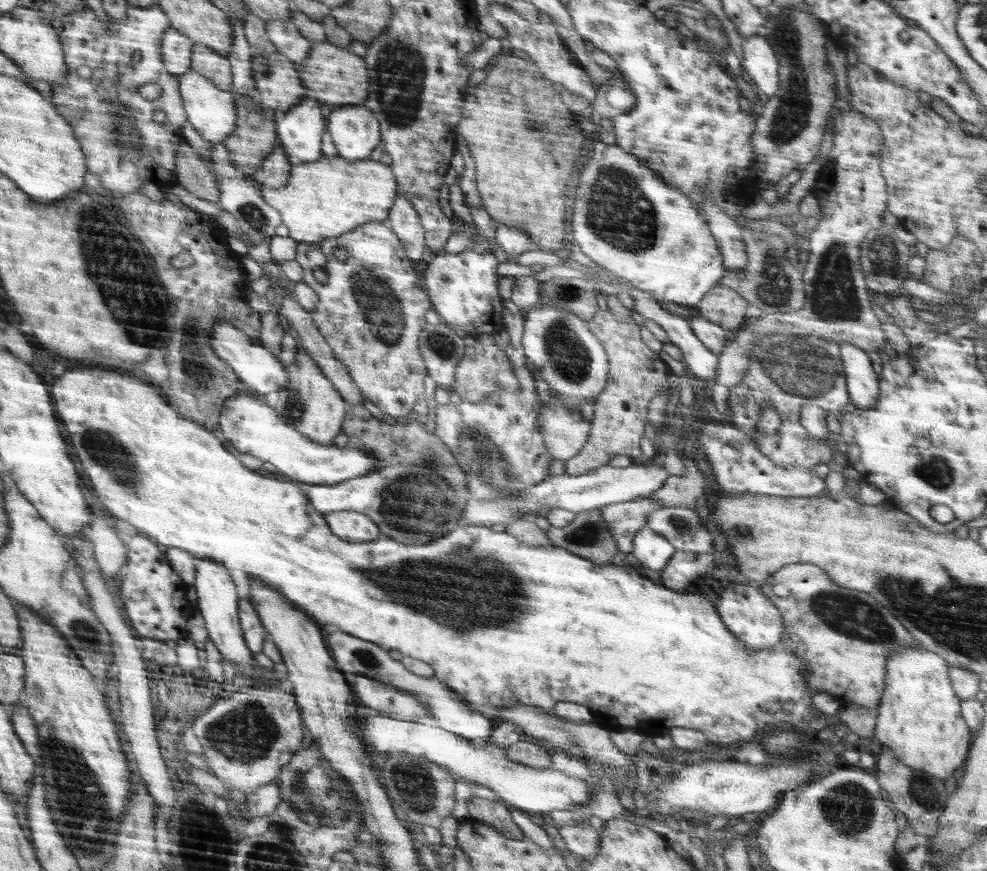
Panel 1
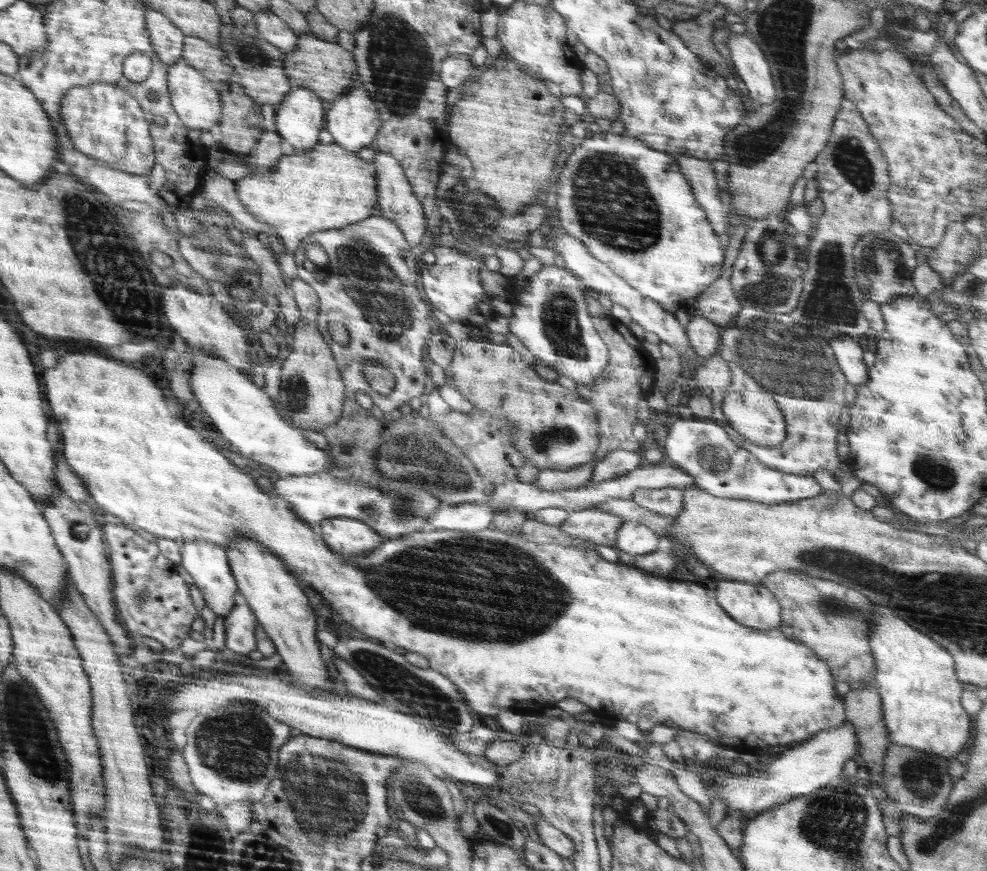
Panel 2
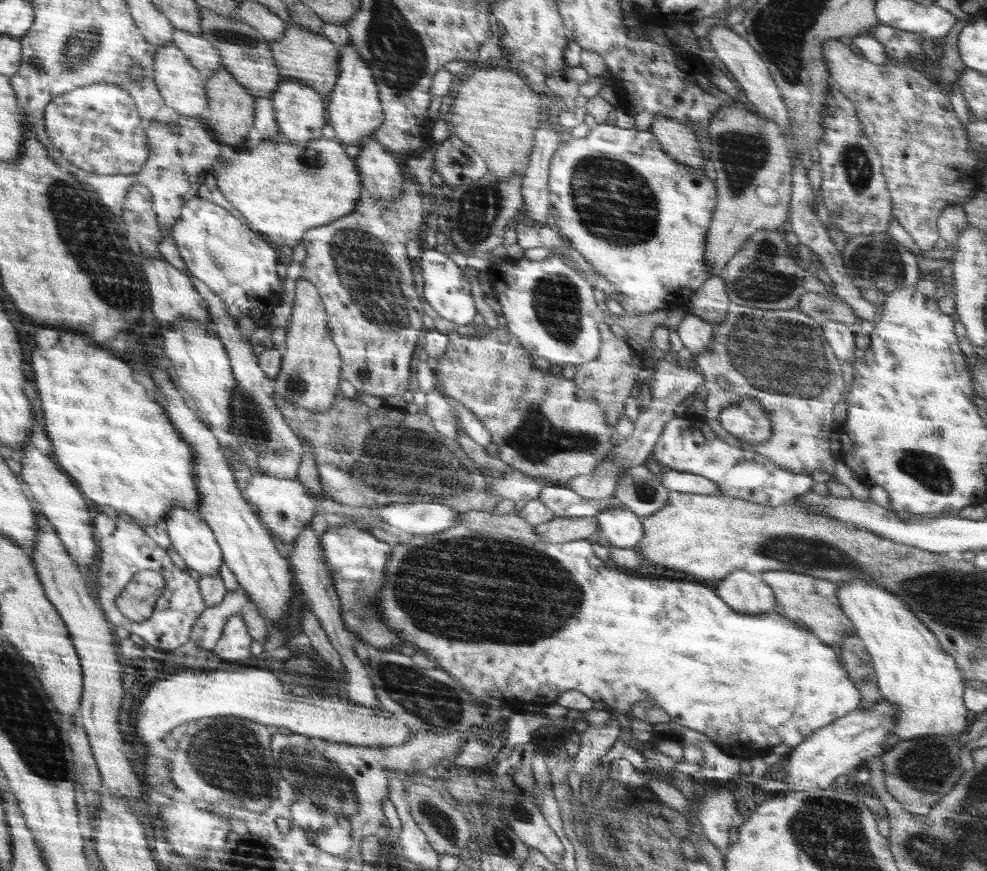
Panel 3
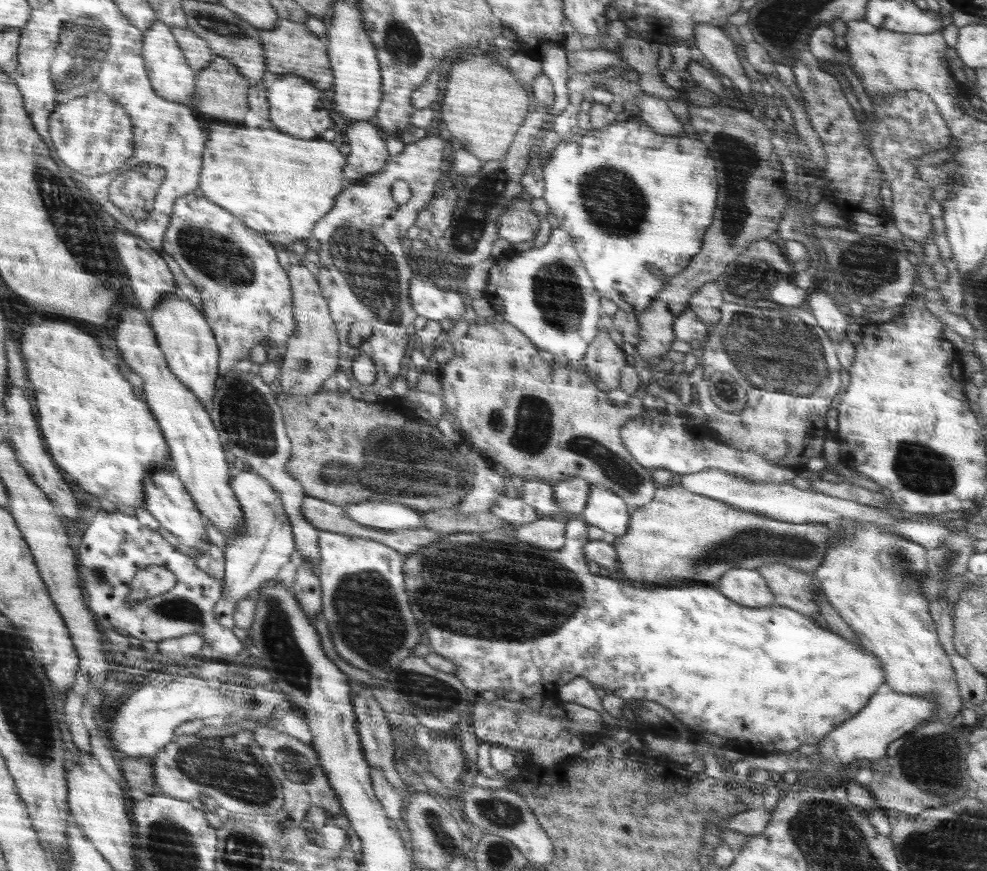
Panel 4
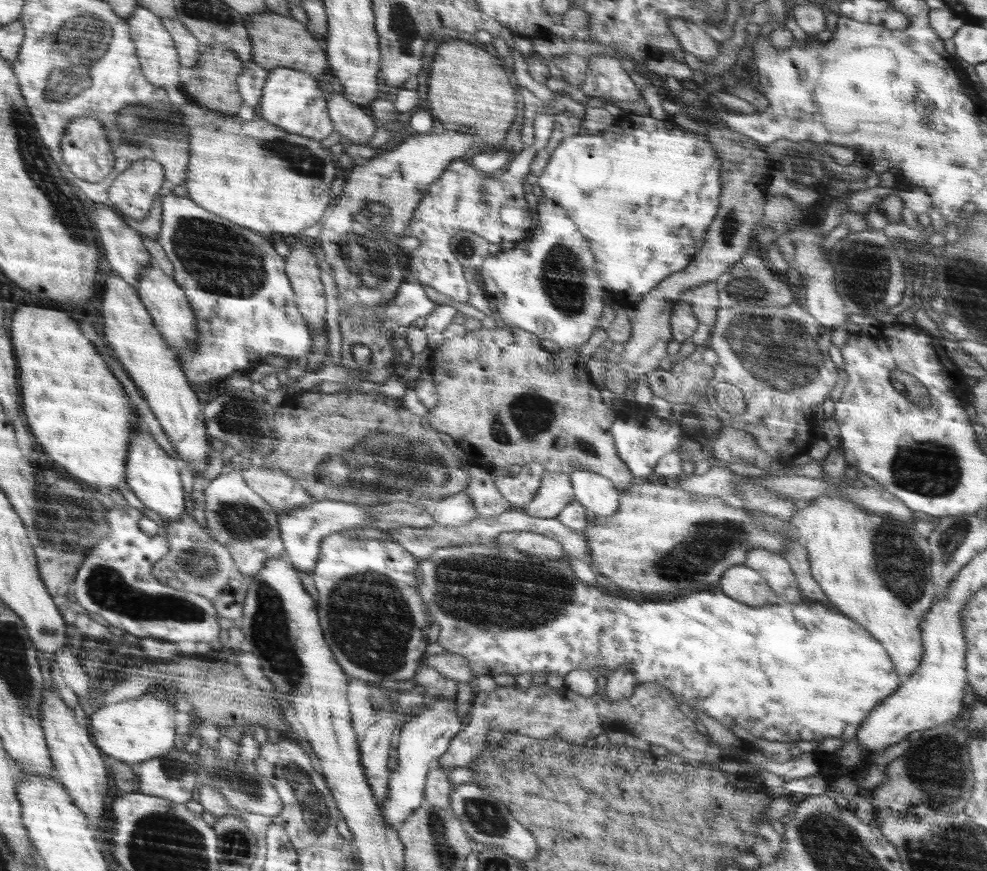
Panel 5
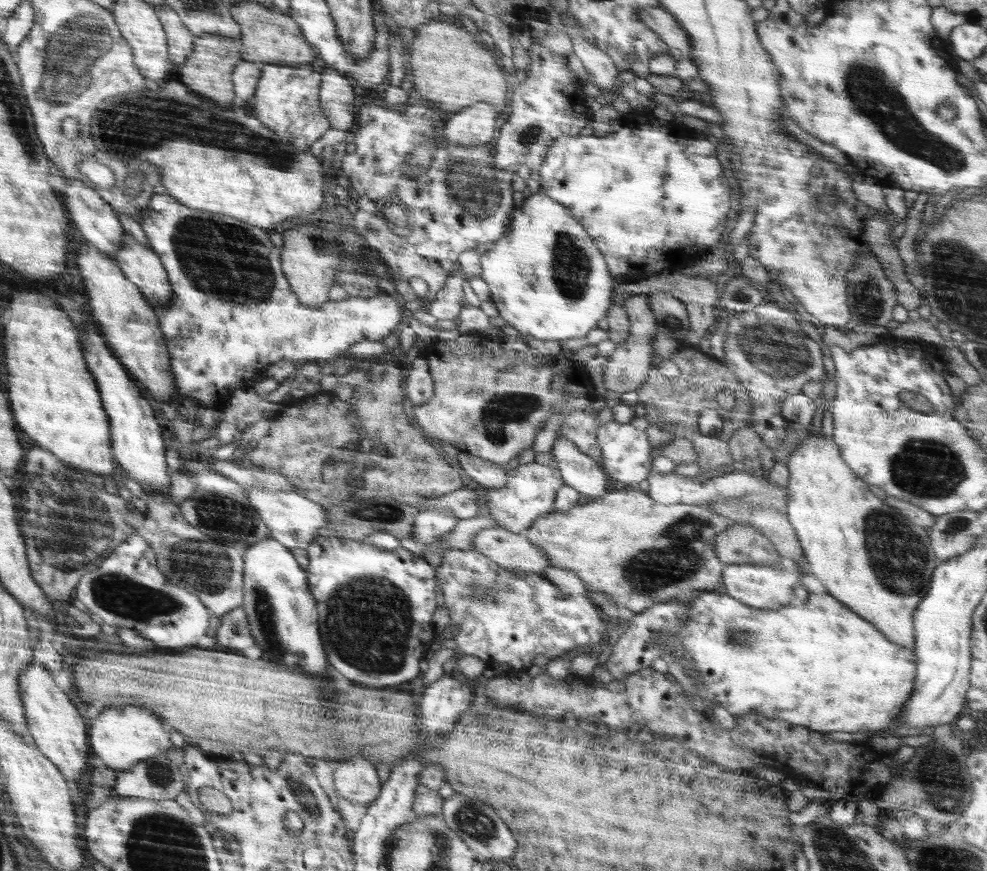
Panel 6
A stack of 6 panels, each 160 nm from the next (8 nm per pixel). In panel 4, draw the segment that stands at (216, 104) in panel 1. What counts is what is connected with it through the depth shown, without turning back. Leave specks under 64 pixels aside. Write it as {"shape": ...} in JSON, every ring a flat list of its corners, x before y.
{"shape":[[156,20,153,26,144,33,143,45,145,68,149,72,156,92,166,100,188,104,196,90,197,78,194,76,194,72,188,68,189,62,186,61,182,48,176,44,172,28,161,20]]}

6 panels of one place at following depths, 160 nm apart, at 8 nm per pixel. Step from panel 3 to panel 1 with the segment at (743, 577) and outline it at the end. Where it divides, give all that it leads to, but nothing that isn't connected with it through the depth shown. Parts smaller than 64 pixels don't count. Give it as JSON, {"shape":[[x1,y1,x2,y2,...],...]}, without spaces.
{"shape":[[736,582,728,585,717,601,717,611,727,629,751,651,773,649,781,642,783,635,781,612,757,585,749,582]]}

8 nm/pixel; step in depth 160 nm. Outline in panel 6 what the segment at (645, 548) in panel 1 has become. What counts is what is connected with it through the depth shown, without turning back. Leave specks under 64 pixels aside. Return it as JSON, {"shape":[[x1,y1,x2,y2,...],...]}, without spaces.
{"shape":[[557,436,550,452,565,485,595,499,612,490,613,480,610,476,593,458,578,450,576,444]]}

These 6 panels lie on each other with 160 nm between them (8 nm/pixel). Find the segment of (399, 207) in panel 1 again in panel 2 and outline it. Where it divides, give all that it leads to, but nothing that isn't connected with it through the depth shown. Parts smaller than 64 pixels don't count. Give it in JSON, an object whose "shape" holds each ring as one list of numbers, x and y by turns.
{"shape":[[376,152,372,163,376,169,375,176,377,177,378,213,393,220,393,223,397,224,398,228,404,233,404,238,409,242,409,245,419,251,421,248,420,240,426,232,427,218,411,184,405,177,402,166,388,153]]}

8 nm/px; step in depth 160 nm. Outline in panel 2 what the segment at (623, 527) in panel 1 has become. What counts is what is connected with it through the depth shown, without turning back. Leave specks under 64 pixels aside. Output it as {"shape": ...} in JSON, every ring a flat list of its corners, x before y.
{"shape":[[588,508,568,513,559,529,572,537,613,547,618,544,617,530,624,521,625,518,615,514]]}

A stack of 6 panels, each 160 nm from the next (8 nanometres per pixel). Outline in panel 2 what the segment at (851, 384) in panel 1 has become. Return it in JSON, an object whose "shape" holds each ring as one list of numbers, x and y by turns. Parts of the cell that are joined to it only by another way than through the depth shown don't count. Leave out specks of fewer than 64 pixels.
{"shape":[[842,335,828,341,838,366,847,378,846,382,850,382,855,388,868,382,869,368,863,361,863,352,858,340,851,336]]}

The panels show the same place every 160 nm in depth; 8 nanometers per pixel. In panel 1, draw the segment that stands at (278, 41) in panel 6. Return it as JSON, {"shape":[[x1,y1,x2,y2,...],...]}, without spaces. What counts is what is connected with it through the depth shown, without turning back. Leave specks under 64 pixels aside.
{"shape":[[313,43,304,63,297,65,305,88,321,103,362,105,369,96,368,69,361,56,329,43]]}

